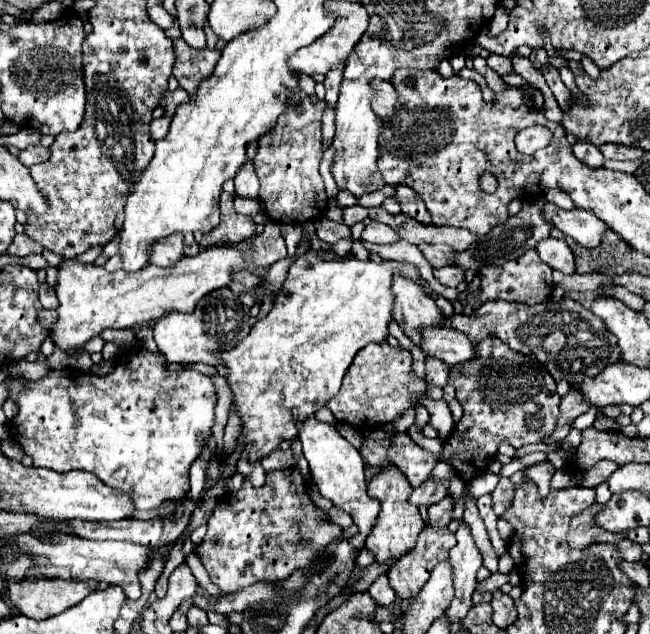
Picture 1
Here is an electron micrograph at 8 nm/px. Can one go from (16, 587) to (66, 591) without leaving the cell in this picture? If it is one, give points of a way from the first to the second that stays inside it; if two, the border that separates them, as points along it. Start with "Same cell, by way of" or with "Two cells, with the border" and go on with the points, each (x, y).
Same cell, by way of (40, 589)

